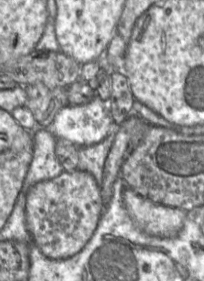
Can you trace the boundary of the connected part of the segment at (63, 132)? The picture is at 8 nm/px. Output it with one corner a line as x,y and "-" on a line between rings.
95,94
93,99
83,105
69,105
61,108
55,115
52,124
45,127
57,139
64,139
77,147
88,147
102,142
113,132
115,123
108,110
108,105

